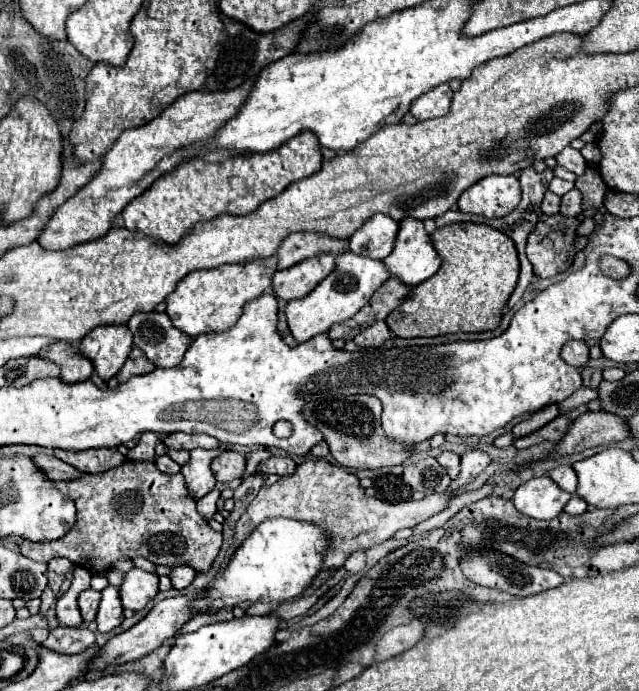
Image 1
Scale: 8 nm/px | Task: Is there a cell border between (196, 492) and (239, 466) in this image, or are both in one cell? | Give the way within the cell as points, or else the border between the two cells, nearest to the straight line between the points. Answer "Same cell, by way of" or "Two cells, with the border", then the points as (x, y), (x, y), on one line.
Two cells, with the border (217, 481), (215, 474), (211, 470), (211, 462), (224, 452), (225, 447)

